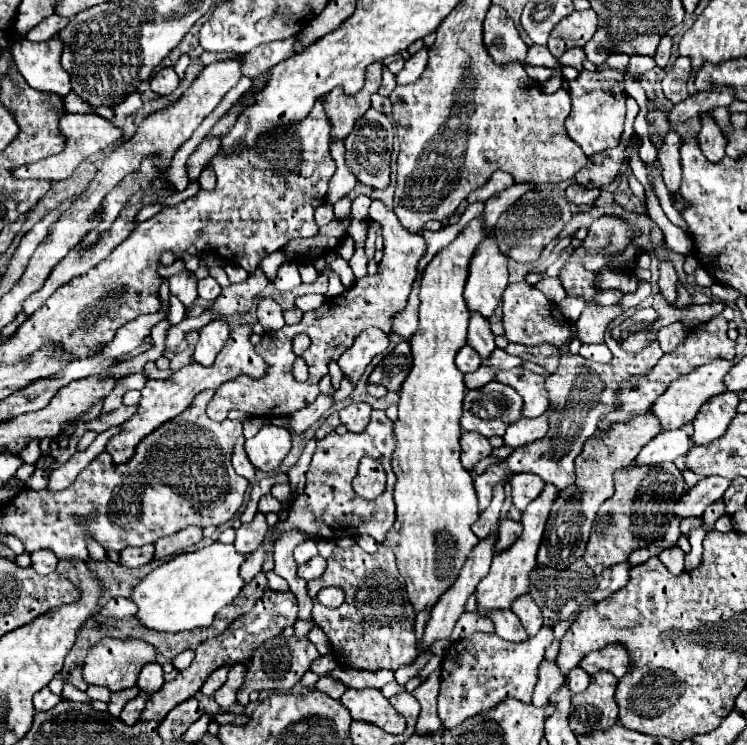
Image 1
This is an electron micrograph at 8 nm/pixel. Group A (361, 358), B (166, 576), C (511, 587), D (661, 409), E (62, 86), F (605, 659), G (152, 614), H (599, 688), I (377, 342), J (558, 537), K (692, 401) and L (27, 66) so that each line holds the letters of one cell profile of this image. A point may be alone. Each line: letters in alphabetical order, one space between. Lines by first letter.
A I
B G
C
D K
E L
F
H
J

